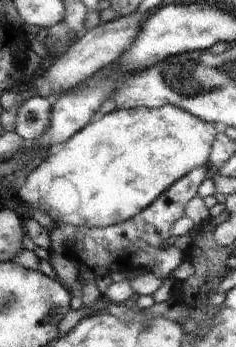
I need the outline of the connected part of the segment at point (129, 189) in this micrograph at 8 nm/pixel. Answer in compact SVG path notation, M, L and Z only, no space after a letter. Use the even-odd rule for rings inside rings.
M164 104L157 109L116 108L100 120L88 123L63 144L50 149L45 160L26 174L16 193L33 209L44 209L54 224L60 221L61 224L90 228L118 224L144 211L190 171L206 166L219 128L176 105Z

